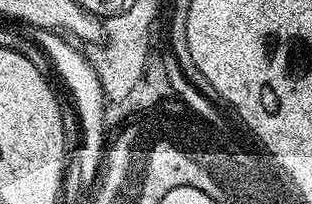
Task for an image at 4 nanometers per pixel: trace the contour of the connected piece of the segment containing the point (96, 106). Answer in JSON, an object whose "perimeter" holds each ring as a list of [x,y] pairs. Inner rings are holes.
{"perimeter":[[[29,27],[27,37],[37,47],[41,47],[47,53],[47,57],[53,63],[55,75],[65,82],[67,90],[73,94],[73,103],[77,106],[77,115],[81,118],[81,156],[77,159],[77,171],[81,174],[82,182],[87,183],[91,178],[99,175],[103,167],[103,148],[105,141],[105,107],[107,100],[96,69],[88,58],[84,59],[68,38],[62,37],[56,31],[44,31],[42,27]]]}

